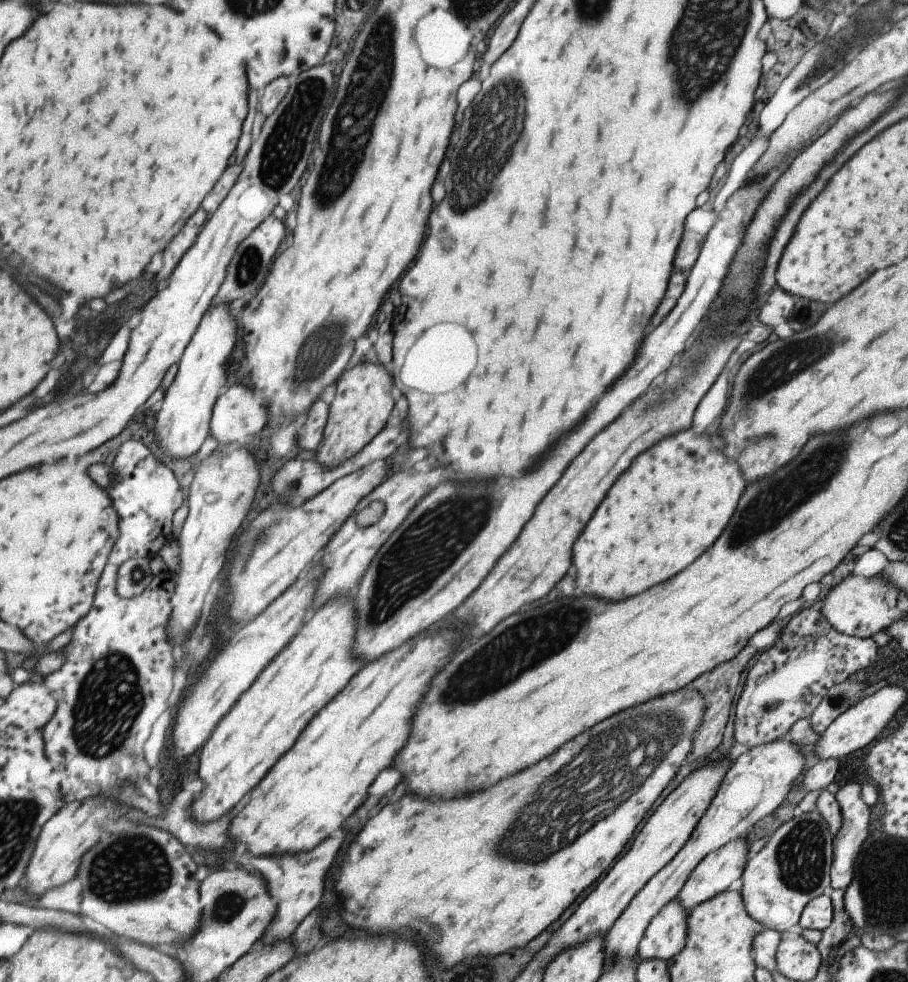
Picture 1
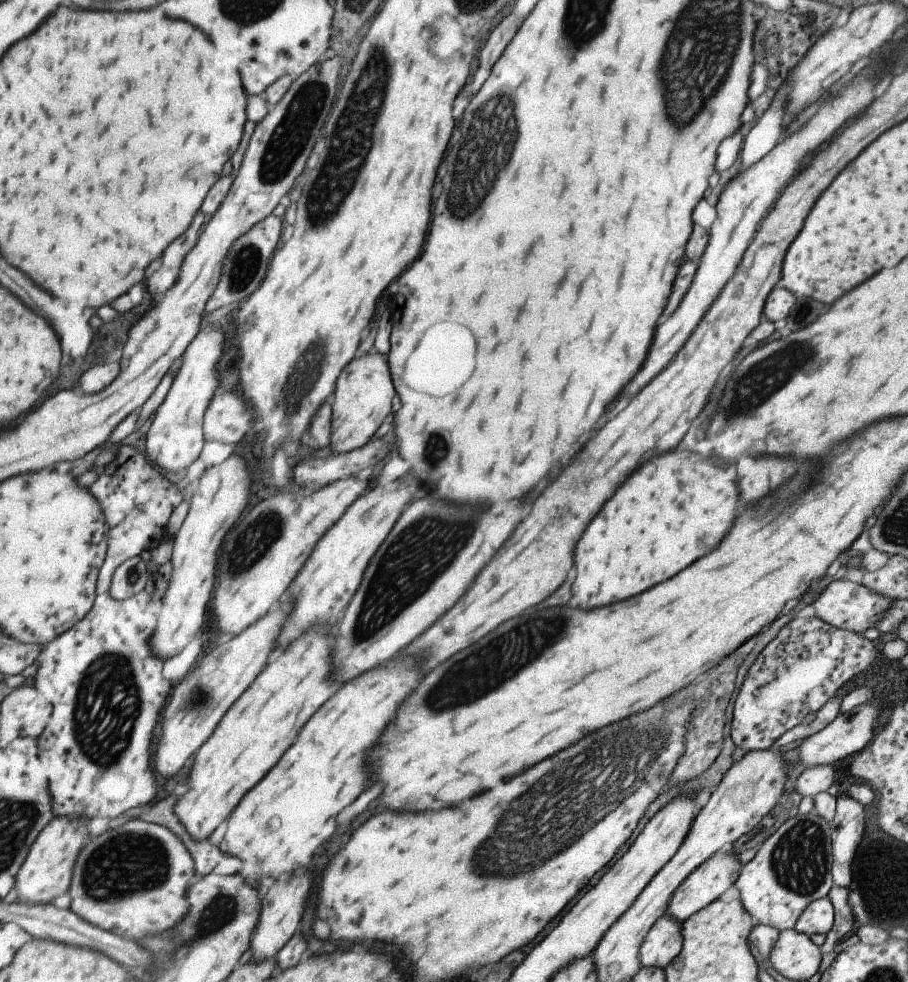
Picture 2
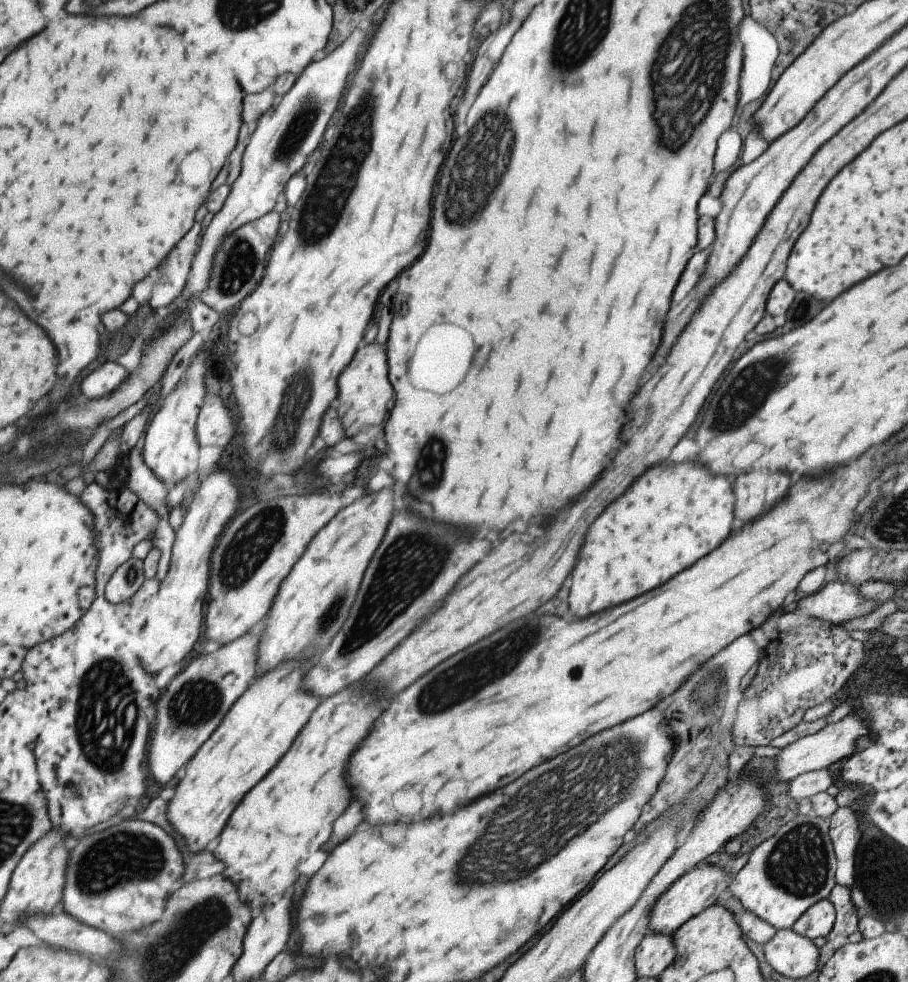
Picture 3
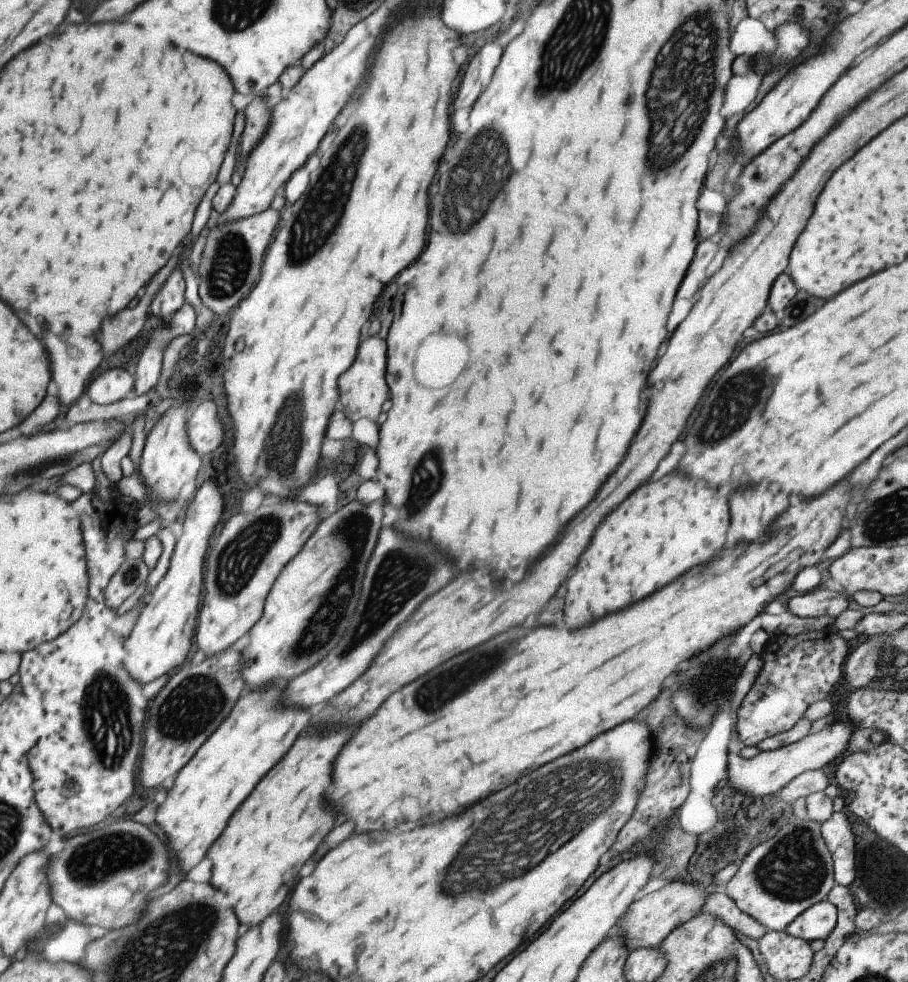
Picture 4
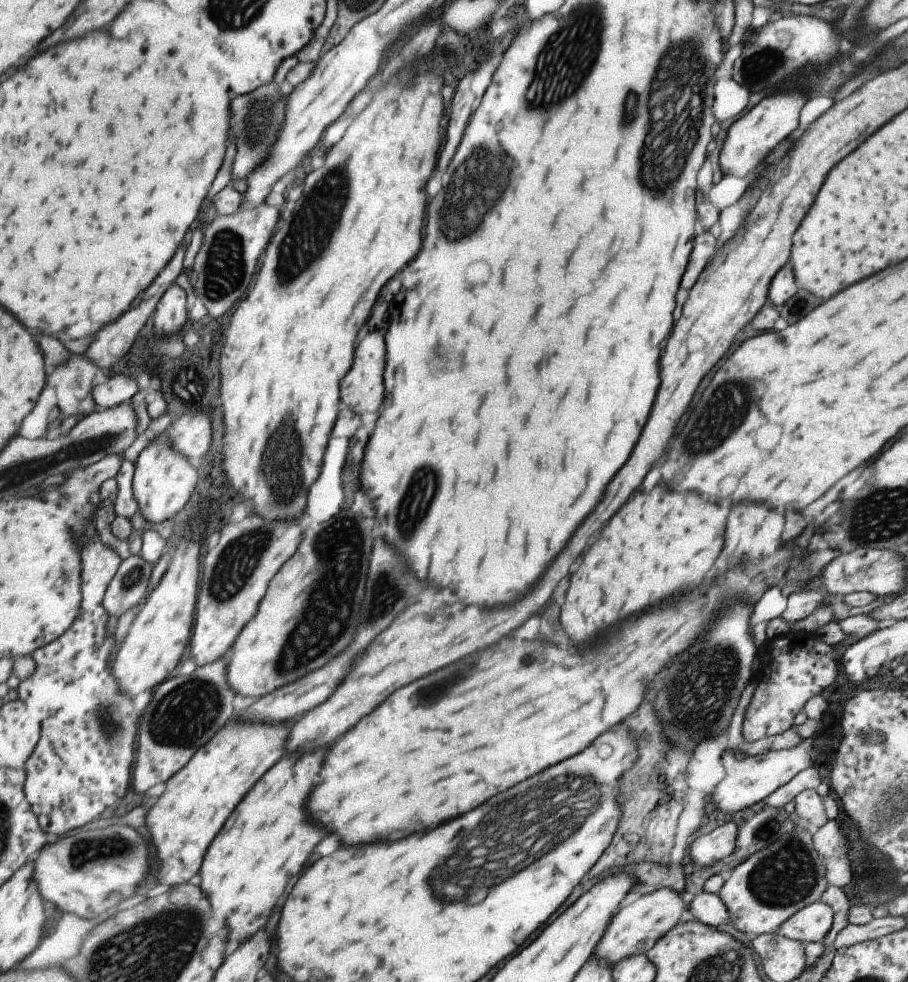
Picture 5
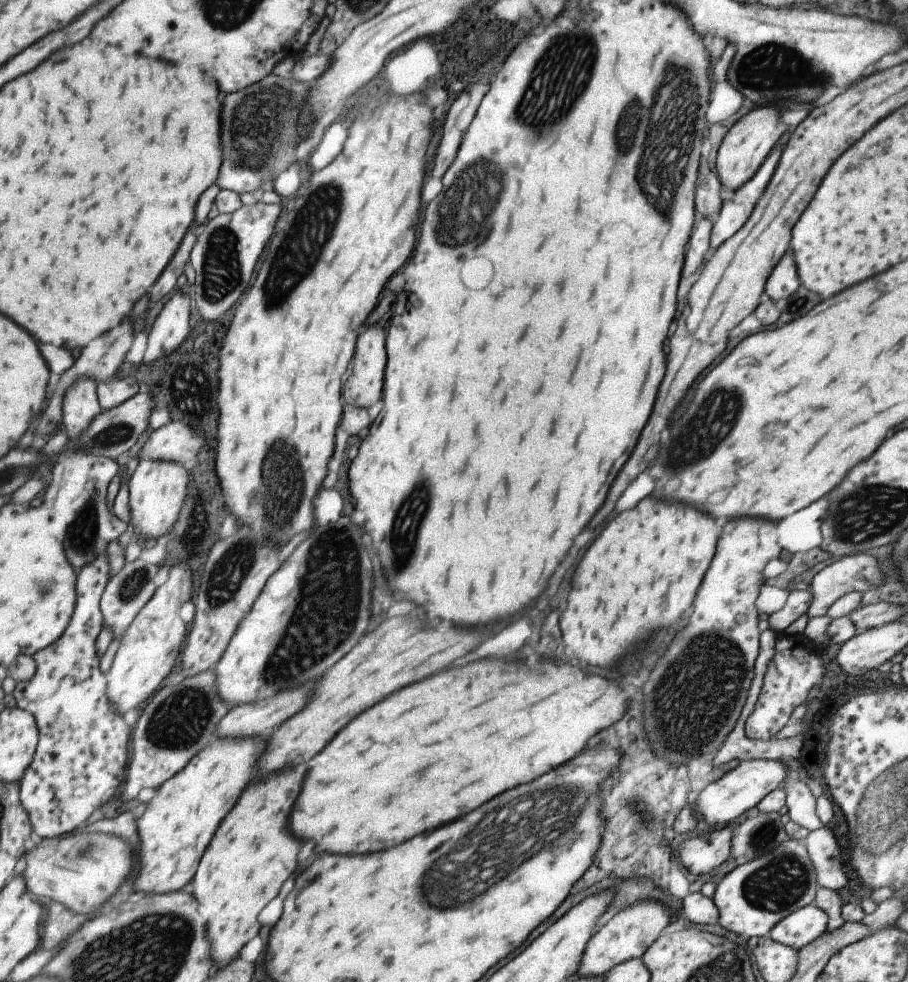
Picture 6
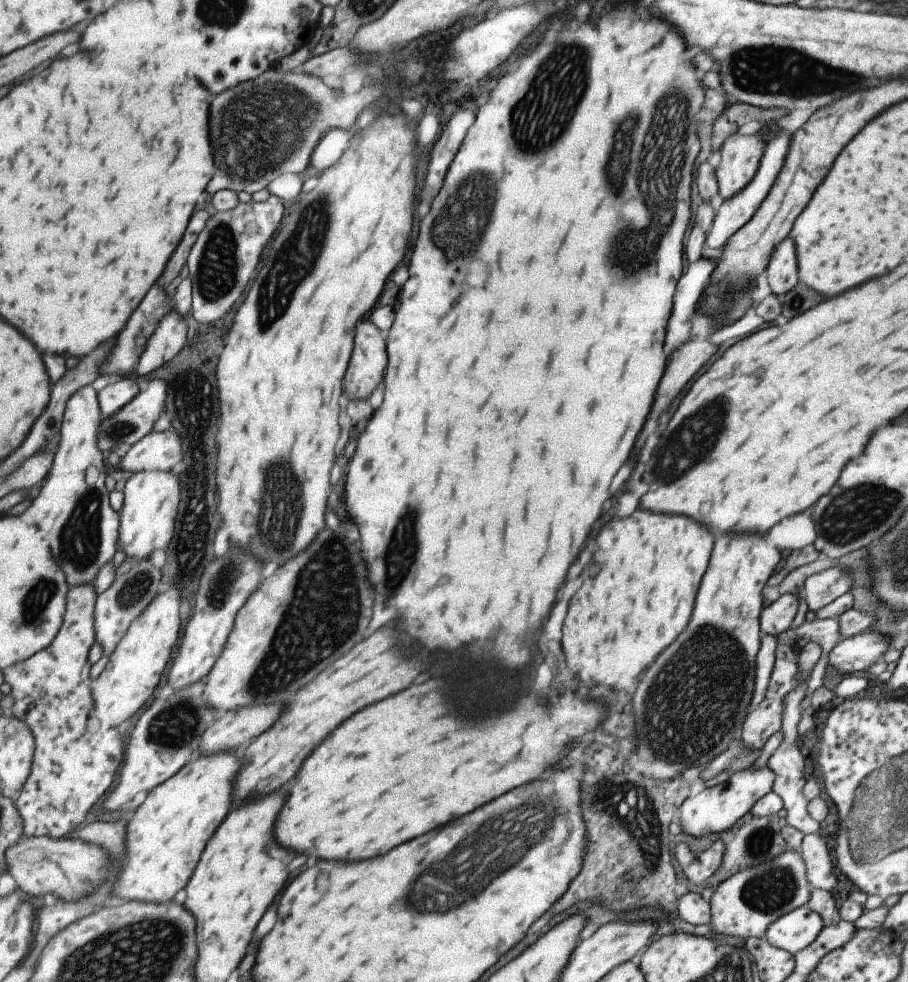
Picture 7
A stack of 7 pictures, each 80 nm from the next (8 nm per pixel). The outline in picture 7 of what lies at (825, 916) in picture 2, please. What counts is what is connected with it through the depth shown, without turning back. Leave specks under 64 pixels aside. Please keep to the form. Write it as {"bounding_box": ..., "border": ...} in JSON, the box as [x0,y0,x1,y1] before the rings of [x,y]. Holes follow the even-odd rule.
{"bounding_box":[763,904,823,955],"border":[[[805,904],[775,919],[763,938],[770,945],[794,955],[813,942],[823,927],[821,917]]]}

